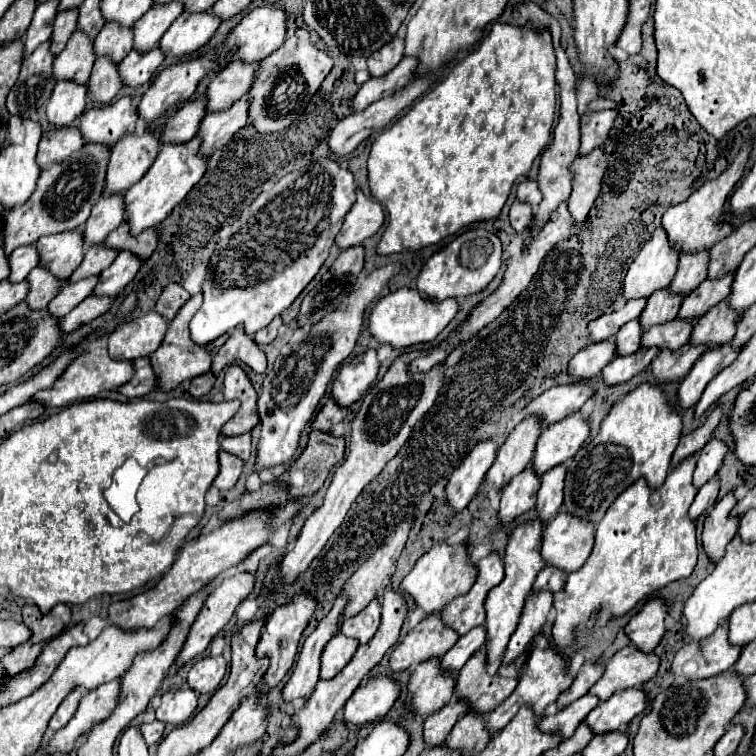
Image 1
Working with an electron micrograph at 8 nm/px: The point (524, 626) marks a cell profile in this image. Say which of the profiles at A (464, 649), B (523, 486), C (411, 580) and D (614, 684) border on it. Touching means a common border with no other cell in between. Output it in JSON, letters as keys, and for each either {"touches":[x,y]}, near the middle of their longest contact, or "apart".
{"A":"apart","B":"apart","C":"apart","D":"apart"}

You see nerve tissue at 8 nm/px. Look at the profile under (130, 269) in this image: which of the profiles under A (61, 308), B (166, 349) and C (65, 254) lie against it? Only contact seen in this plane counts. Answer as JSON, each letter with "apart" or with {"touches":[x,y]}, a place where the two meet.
{"A":{"touches":[95,285]},"B":"apart","C":"apart"}

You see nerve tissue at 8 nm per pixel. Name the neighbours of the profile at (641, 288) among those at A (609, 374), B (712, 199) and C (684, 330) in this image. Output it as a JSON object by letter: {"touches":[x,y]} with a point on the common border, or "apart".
{"A":"apart","B":{"touches":[668,241]},"C":"apart"}

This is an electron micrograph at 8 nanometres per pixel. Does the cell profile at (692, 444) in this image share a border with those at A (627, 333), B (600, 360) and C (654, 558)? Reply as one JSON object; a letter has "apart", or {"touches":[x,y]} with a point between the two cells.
{"A":"apart","B":"apart","C":{"touches":[683,460]}}

